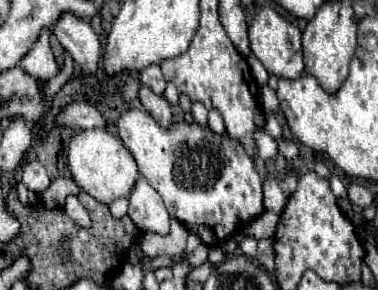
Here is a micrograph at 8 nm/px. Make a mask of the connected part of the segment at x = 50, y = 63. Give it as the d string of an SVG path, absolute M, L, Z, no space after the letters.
M42 28L36 44L20 60L20 68L42 81L58 74L58 64L54 62L54 56L50 50L50 30L48 28Z

